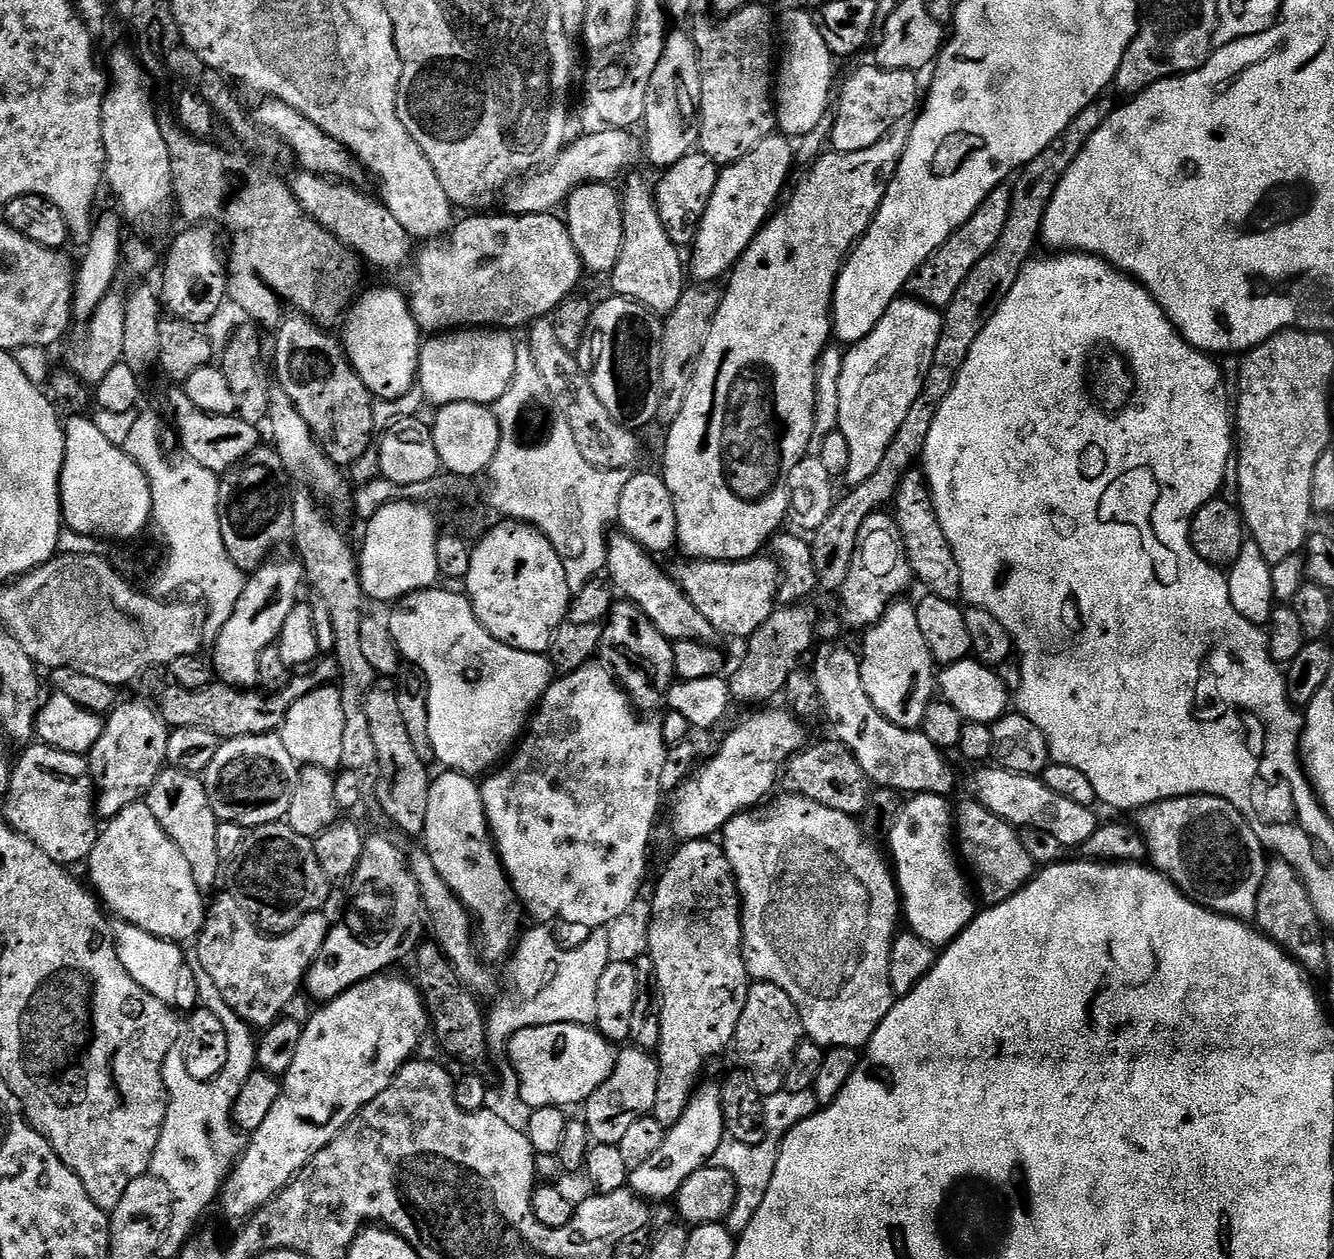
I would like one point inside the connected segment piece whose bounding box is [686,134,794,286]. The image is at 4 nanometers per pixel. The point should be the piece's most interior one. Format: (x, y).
(746, 191)

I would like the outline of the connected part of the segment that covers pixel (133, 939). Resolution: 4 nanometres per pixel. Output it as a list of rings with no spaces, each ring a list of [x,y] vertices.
[[[117,919],[112,924],[111,930],[112,938],[116,941],[116,953],[122,966],[126,966],[126,974],[130,974],[130,978],[134,978],[134,982],[138,982],[142,990],[154,994],[154,998],[158,998],[162,1003],[177,1009],[186,1007],[188,995],[193,995],[194,983],[185,949],[180,949],[183,947],[179,943],[158,938],[122,919]]]

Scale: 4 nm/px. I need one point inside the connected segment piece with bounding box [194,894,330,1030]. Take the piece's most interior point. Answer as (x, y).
(258, 974)

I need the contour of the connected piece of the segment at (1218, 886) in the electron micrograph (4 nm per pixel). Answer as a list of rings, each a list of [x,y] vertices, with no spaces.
[[[1175,796],[1148,804],[1135,813],[1134,827],[1148,850],[1151,867],[1161,872],[1183,896],[1189,896],[1195,904],[1209,908],[1220,916],[1231,916],[1234,920],[1251,921],[1258,906],[1258,890],[1262,890],[1262,878],[1266,867],[1266,849],[1258,834],[1250,830],[1246,818],[1217,796]]]

